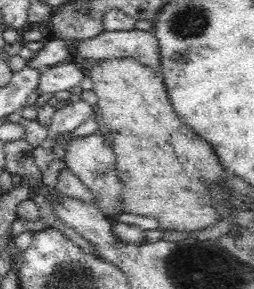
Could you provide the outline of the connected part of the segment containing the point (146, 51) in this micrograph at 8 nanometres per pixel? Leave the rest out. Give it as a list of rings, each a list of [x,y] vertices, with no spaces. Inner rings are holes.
[[[131,30],[127,32],[101,32],[97,38],[67,41],[73,46],[73,55],[82,56],[87,62],[101,58],[133,58],[156,70],[159,74],[159,41],[153,32]]]

